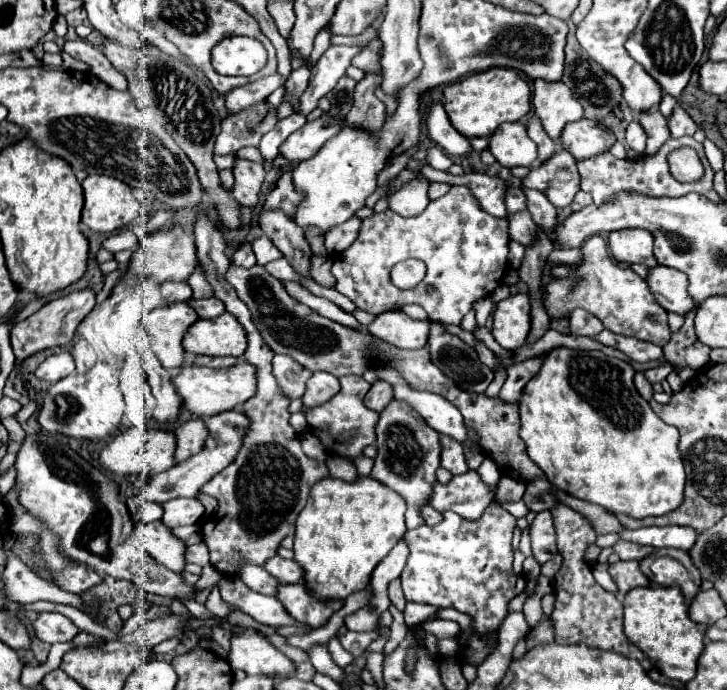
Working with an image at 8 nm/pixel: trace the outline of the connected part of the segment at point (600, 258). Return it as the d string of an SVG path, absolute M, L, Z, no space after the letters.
M590 237L582 245L582 261L576 265L576 271L568 279L552 279L546 285L544 307L550 319L566 319L574 309L586 309L596 315L604 327L618 335L636 337L656 345L666 345L670 341L668 315L662 305L654 301L654 295L648 291L648 285L632 269L614 265L608 255L608 245L602 237Z

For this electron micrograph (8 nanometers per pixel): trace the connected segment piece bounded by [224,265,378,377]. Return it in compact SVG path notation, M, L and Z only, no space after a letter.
M230 265L224 277L236 289L238 297L248 305L254 325L258 327L262 339L274 353L290 355L300 365L306 365L310 371L328 371L336 377L352 373L362 375L368 369L370 361L362 357L362 345L366 345L366 341L378 339L368 337L368 333L354 331L330 319L324 319L316 311L312 311L312 327L310 327L310 317L302 319L300 303L292 295L288 295L284 285L276 277L272 277L262 265L254 265L250 269Z

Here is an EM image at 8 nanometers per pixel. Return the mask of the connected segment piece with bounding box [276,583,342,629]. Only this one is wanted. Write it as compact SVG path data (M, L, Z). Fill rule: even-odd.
M278 585L276 599L282 603L282 607L304 625L310 625L312 629L318 629L326 625L326 621L336 613L342 603L338 601L314 601L304 585Z

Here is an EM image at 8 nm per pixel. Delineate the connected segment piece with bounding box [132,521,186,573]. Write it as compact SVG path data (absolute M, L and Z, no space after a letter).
M162 521L154 523L136 523L134 525L134 537L140 541L140 545L164 567L172 569L174 573L184 571L184 549L186 545L172 535Z

